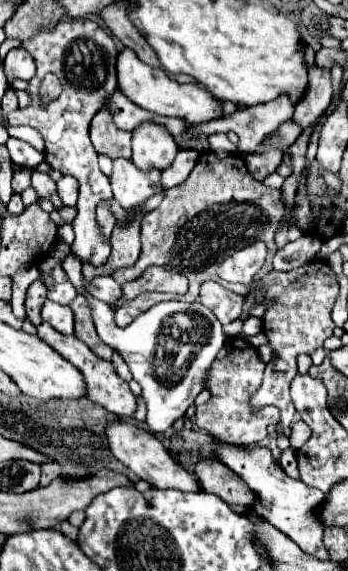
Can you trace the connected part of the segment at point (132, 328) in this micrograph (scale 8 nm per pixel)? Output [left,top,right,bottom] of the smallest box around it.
[63,254,225,434]

